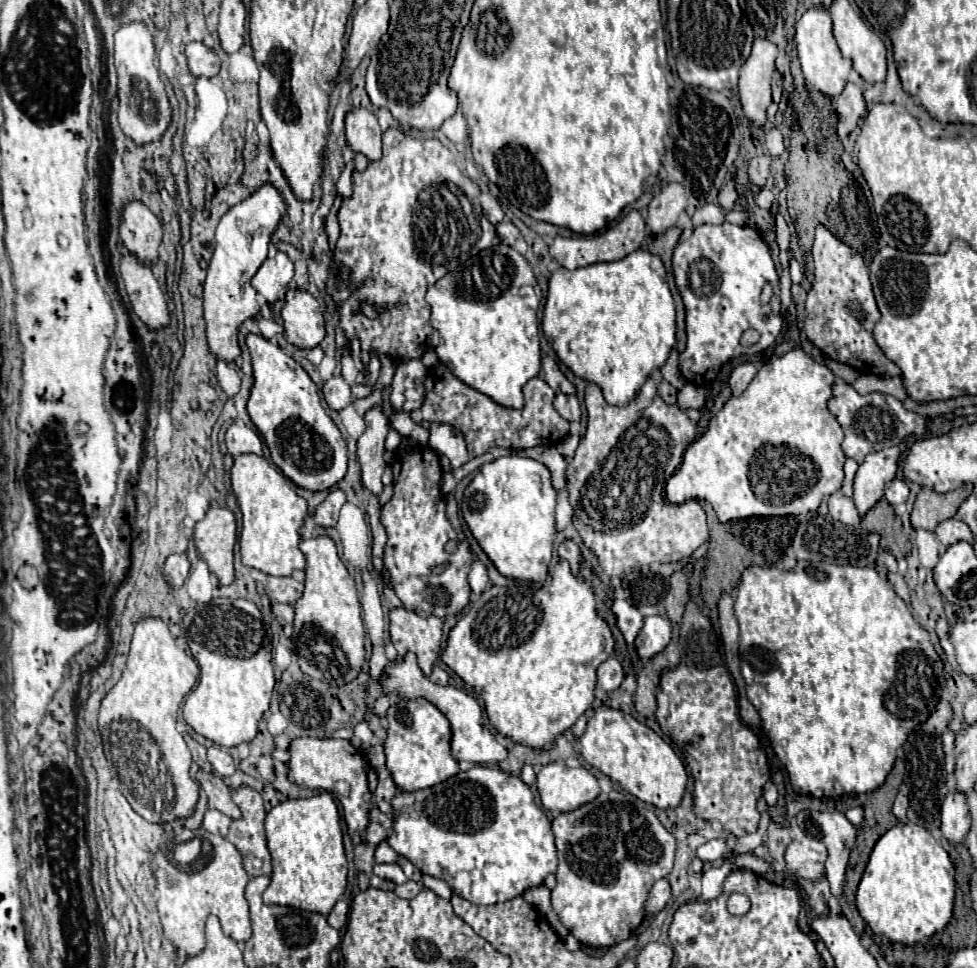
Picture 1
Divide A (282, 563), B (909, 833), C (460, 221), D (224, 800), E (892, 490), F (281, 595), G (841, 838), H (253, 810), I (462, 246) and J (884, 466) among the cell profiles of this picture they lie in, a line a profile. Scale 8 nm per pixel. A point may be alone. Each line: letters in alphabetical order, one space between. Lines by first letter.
A
B
C I
D
E
F
G
H
J

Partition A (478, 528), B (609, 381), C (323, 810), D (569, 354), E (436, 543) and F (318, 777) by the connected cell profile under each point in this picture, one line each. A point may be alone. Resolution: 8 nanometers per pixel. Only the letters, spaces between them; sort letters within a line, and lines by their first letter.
A
B D
C
E
F

